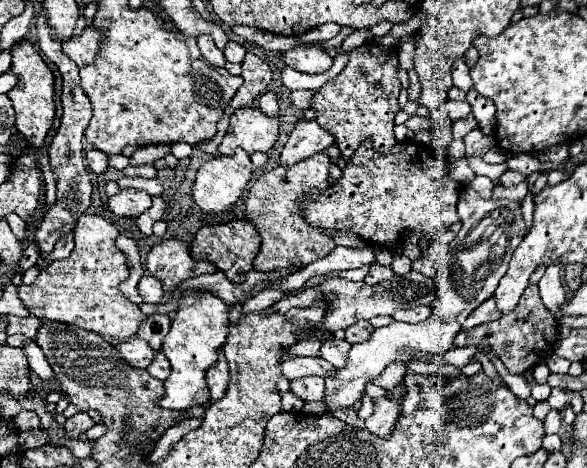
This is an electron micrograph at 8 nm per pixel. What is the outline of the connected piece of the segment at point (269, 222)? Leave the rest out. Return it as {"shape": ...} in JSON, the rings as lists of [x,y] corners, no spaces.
{"shape":[[[319,152],[291,168],[273,168],[265,174],[261,174],[261,178],[251,186],[249,190],[249,198],[247,198],[247,218],[249,222],[255,224],[259,236],[261,236],[261,248],[259,254],[253,260],[253,268],[255,270],[275,270],[275,268],[287,268],[289,264],[297,264],[297,266],[307,266],[323,256],[327,256],[335,244],[331,236],[325,236],[319,228],[309,226],[299,212],[301,206],[301,196],[305,192],[309,192],[311,188],[319,188],[325,190],[329,186],[327,178],[329,178],[329,158]]]}

